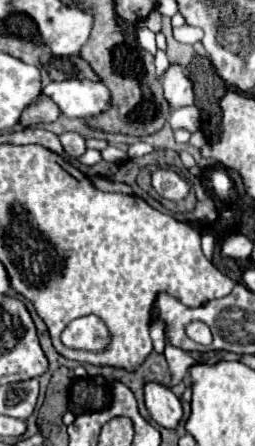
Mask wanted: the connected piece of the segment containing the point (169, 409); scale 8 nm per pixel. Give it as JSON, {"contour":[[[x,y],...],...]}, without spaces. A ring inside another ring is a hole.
{"contour":[[[157,382],[145,384],[145,404],[151,418],[167,430],[175,430],[183,420],[183,406],[179,398]]]}

